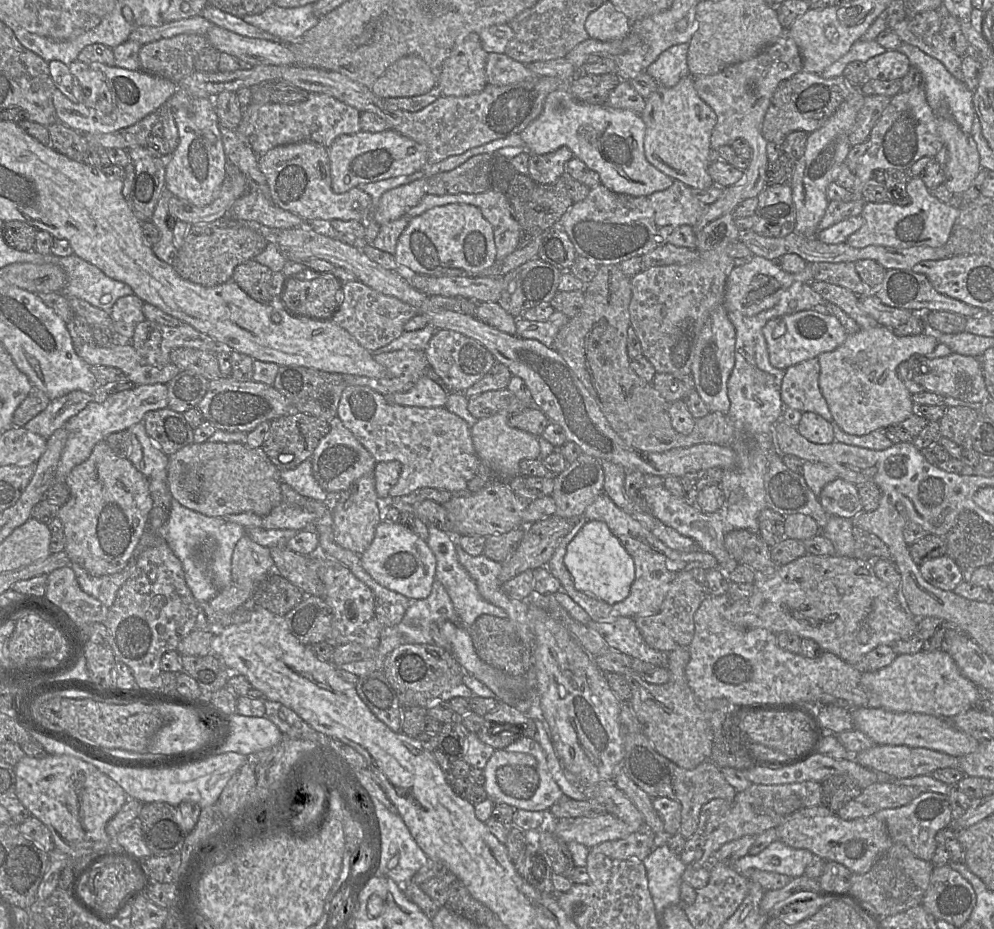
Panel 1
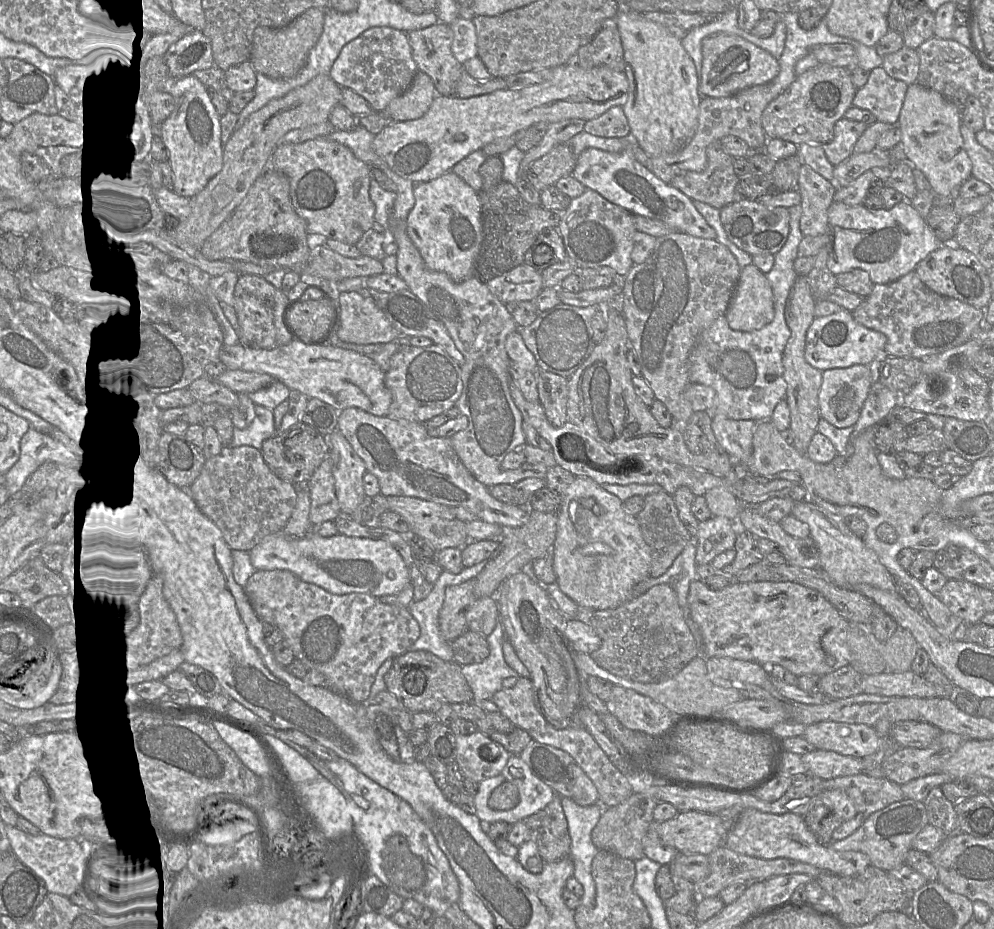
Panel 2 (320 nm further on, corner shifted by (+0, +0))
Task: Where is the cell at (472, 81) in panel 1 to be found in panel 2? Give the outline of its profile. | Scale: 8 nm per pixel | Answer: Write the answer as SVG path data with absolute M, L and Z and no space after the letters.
M437 22L407 34L418 71L430 76L436 94L454 95L464 67L453 55L454 33L450 25Z

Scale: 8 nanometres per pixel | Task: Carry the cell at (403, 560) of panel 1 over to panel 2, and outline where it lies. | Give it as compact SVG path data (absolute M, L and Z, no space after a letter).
M282 531L264 537L250 551L250 563L255 570L288 570L304 582L317 585L335 595L363 593L373 597L392 595L411 583L408 567L395 547L384 540L310 535L290 539Z

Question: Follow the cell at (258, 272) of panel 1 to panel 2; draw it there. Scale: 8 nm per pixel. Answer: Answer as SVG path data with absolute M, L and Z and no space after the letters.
M240 274L234 289L233 306L239 324L238 342L260 349L274 349L289 344L294 339L285 322L289 304L287 293L274 287L263 276Z

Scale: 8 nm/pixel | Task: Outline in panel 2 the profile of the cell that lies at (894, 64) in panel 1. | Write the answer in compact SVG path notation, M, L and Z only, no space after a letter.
M882 66L874 68L867 83L857 89L852 106L869 111L876 121L897 125L908 86L889 76Z

